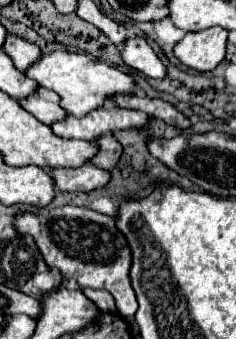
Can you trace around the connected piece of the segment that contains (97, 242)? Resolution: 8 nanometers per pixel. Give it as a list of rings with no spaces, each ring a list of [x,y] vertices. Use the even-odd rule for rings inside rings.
[[[58,207],[42,215],[22,213],[16,217],[16,229],[22,235],[30,235],[50,269],[58,269],[64,279],[74,277],[78,285],[90,289],[108,291],[118,305],[122,317],[132,317],[138,309],[134,289],[130,285],[130,263],[132,251],[126,237],[118,231],[116,219],[102,215],[88,207]]]

